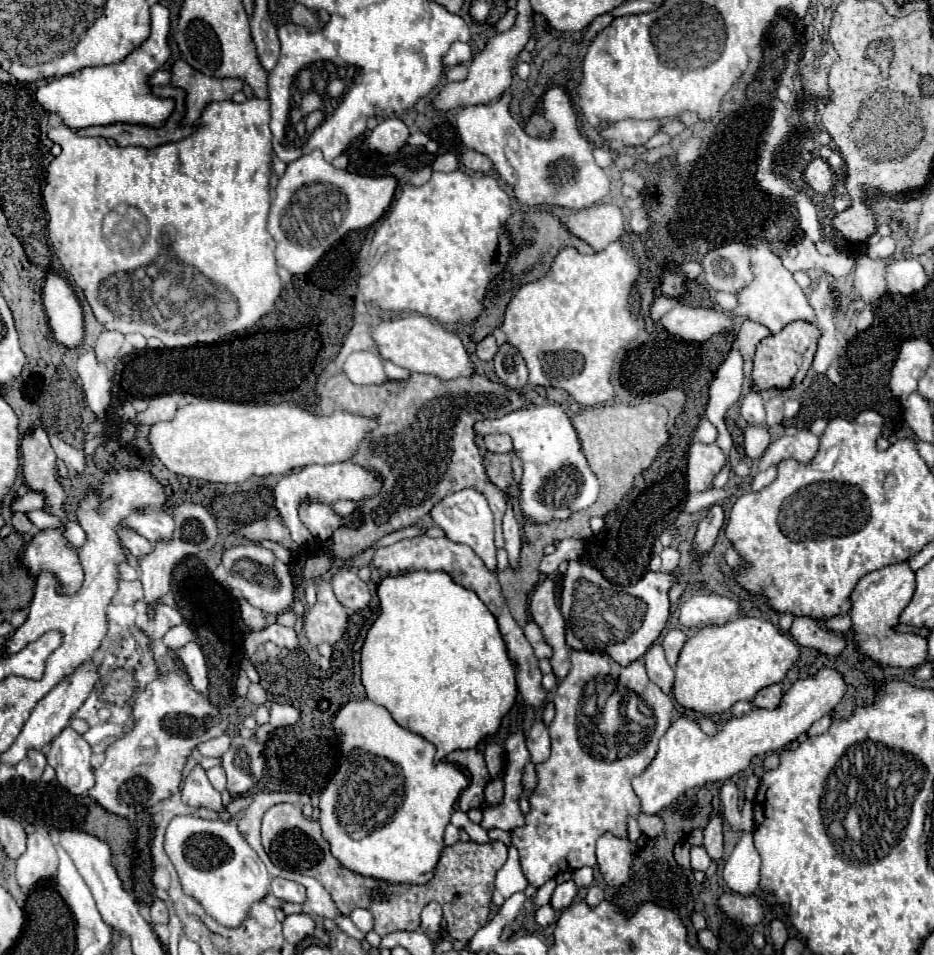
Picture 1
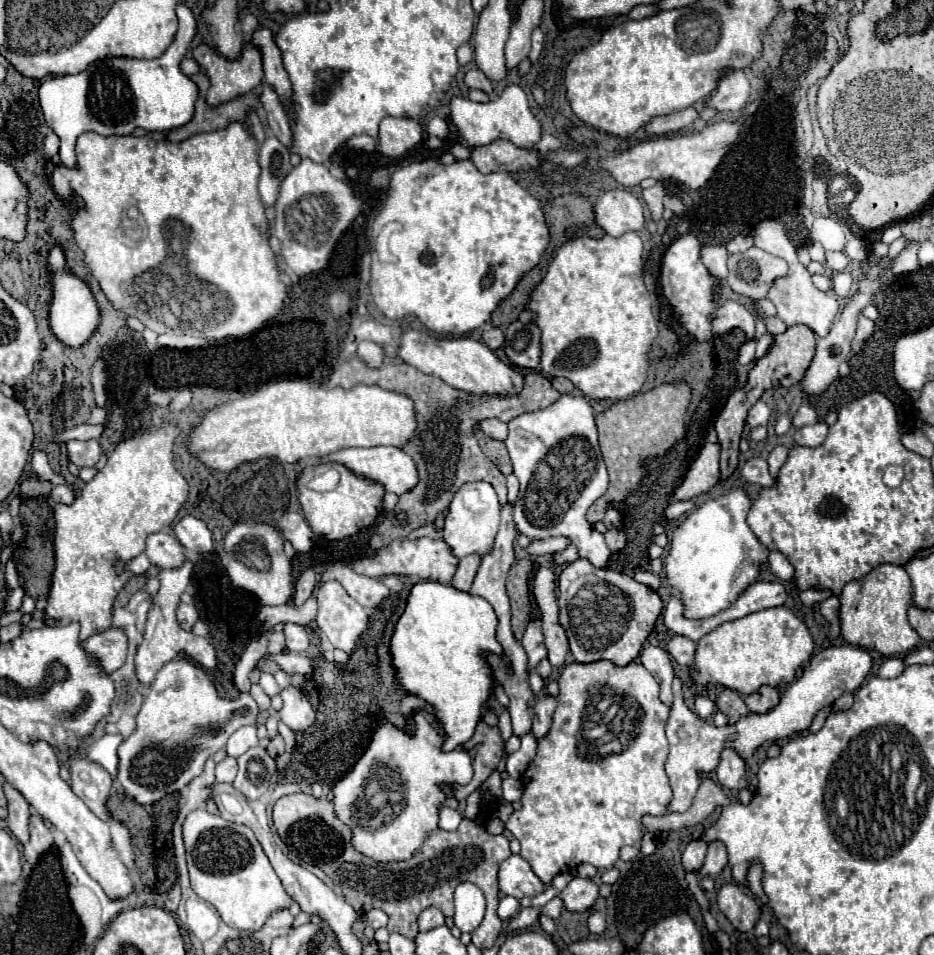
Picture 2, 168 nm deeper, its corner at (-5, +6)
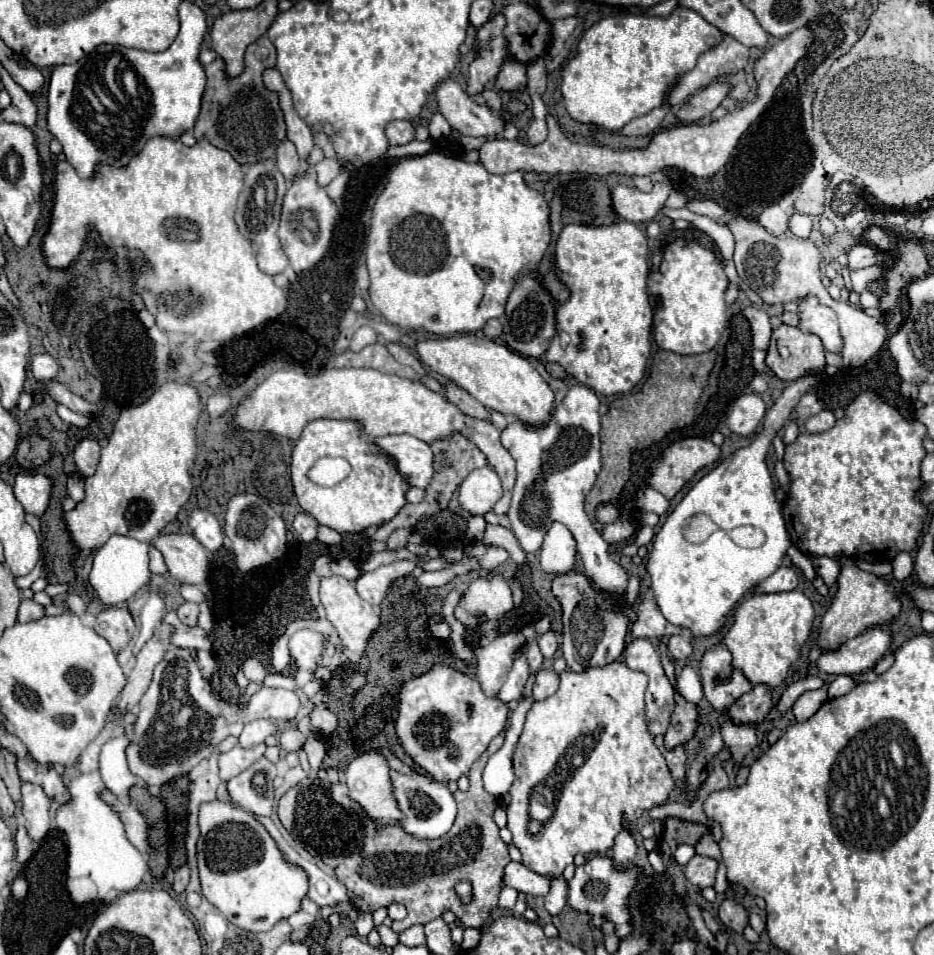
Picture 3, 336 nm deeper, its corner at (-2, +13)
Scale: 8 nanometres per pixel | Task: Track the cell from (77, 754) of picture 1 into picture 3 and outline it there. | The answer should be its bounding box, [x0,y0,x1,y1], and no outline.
[103,791,149,853]

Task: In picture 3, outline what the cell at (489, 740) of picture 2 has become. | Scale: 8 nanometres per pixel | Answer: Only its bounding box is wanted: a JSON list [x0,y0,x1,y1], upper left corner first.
[395,665,507,783]

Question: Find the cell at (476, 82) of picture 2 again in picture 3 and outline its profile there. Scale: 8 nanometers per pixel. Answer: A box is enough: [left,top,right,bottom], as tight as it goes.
[481,89,501,111]

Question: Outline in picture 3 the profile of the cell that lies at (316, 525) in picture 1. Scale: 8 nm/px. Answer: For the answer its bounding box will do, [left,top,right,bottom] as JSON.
[291,419,411,533]

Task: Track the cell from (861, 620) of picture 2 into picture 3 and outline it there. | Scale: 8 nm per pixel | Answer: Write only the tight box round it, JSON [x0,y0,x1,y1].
[817,555,901,651]

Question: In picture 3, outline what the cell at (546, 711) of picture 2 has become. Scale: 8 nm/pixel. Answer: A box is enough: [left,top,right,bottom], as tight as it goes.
[533,669,559,701]

